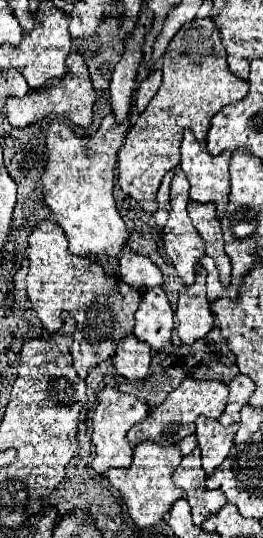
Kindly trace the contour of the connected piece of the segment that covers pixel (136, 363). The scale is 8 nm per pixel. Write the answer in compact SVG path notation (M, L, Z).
M134 335L124 337L118 343L114 367L128 381L144 381L148 377L150 363L152 363L150 347L138 343L138 339Z

